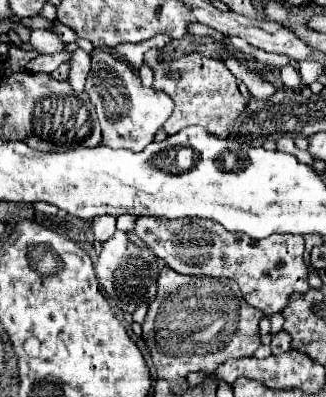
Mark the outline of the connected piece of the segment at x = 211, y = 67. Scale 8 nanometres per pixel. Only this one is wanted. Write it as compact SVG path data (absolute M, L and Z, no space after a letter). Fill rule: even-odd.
M149 49L145 53L145 63L155 71L153 89L167 93L175 101L173 115L163 125L167 135L173 135L179 129L189 127L189 125L207 127L207 131L211 131L213 135L219 135L219 137L229 135L237 115L243 111L247 101L239 93L239 89L235 85L235 77L231 75L231 71L221 61L203 57L199 53L193 53L193 55L185 55L181 59L175 59L175 61L167 63L159 57L157 49ZM169 73L179 73L181 77L171 79Z

